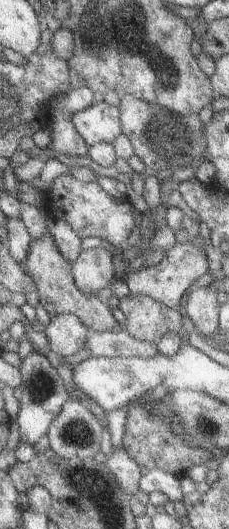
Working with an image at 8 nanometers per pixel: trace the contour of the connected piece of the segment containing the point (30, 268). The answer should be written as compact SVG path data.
M45 231L39 239L29 241L29 249L25 259L21 261L21 269L35 283L39 304L45 309L49 318L60 314L72 314L80 323L89 327L92 332L120 330L107 303L91 293L80 293L73 283L69 263L61 257L49 231Z

